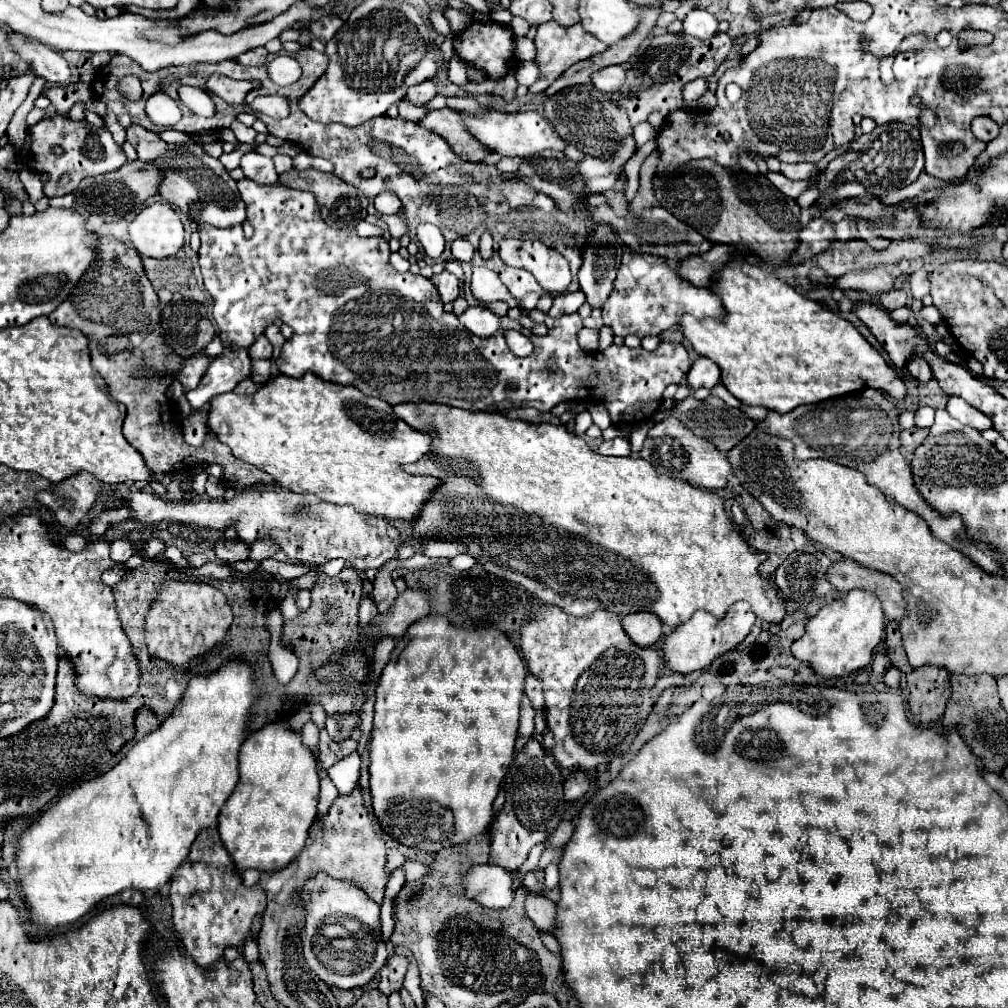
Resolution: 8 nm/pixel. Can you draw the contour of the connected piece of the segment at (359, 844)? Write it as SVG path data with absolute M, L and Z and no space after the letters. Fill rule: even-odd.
M355 787L349 795L339 795L329 813L319 817L309 831L305 849L301 851L301 869L291 869L285 867L281 871L275 873L267 873L267 881L265 883L265 891L267 897L289 897L289 893L293 893L293 889L297 889L297 885L303 885L313 879L317 873L325 873L333 879L339 881L351 881L355 885L361 885L361 889L365 889L365 893L377 903L381 905L385 899L385 885L389 879L387 873L387 845L385 839L375 831L375 821L371 819L361 789Z

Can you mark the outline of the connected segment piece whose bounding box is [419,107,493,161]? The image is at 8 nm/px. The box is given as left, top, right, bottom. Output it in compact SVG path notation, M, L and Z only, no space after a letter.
M449 107L439 111L429 111L419 123L425 125L425 129L435 131L443 139L447 139L451 149L465 161L483 161L489 153L493 153L489 151L489 147L479 145L479 141L469 133L461 111Z

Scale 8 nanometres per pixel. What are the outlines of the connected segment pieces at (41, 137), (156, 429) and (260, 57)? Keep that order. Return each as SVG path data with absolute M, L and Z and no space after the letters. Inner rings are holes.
M55 113L53 117L45 117L39 123L35 123L33 127L29 127L27 145L23 145L23 149L21 149L21 159L27 167L33 167L35 171L45 173L49 177L47 183L45 183L45 195L47 197L57 197L57 195L71 193L83 177L109 173L109 171L115 171L115 169L119 169L121 165L127 163L123 147L113 141L113 137L107 129L95 127L93 123L87 123L87 121L71 121L69 117L65 117L61 113ZM53 145L61 145L65 153L61 157L55 157L51 153ZM31 153L33 153L35 161L31 161ZM63 173L69 173L71 183L69 183L69 187L57 189L57 179Z
M99 239L99 255L91 263L91 269L81 277L81 283L83 289L77 295L67 297L67 301L63 301L53 315L49 315L49 321L59 327L85 333L89 339L93 369L105 379L109 393L127 407L123 437L141 453L145 465L155 474L164 472L173 475L185 472L186 468L205 464L205 451L213 451L217 457L215 463L223 465L225 469L227 487L245 489L255 483L275 483L267 473L233 457L231 449L219 443L211 433L208 433L203 447L193 447L184 441L175 409L167 412L169 401L165 391L171 377L163 377L165 371L181 369L181 359L163 345L159 299L143 271L139 253L121 241ZM135 369L145 371L143 381L141 377L135 379Z
M259 47L259 49L251 49L249 53L241 53L241 57L237 57L237 61L241 65L263 65L267 61L269 53L265 47Z

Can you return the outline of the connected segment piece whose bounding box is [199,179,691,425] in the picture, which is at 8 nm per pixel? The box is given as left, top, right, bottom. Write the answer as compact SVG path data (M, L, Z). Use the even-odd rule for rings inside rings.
M251 179L239 181L237 187L243 201L247 203L247 219L255 233L251 239L247 239L241 225L233 225L229 229L201 225L199 265L203 283L213 297L213 317L225 347L235 343L248 349L275 319L281 319L293 327L293 337L283 345L281 361L277 361L277 369L289 377L301 377L303 373L311 371L325 381L353 385L365 395L381 397L389 405L427 401L447 403L469 411L507 411L511 407L528 405L544 413L550 412L561 401L591 399L595 391L595 401L601 399L615 425L635 425L659 407L659 393L663 399L663 389L669 383L679 385L683 379L683 369L691 367L687 349L681 343L659 343L655 351L647 351L643 347L629 349L625 345L611 345L605 353L595 353L593 357L577 343L577 333L581 331L581 319L577 313L559 317L555 327L545 337L533 335L518 321L507 316L505 326L503 324L495 337L477 337L457 321L457 315L443 311L443 303L437 299L439 295L431 279L413 275L411 271L399 273L389 265L391 251L383 237L363 239L355 233L355 229L327 227L319 215L313 193L289 189L279 183L259 185ZM505 328L527 335L535 345L533 355L525 359L515 357L505 343ZM551 357L557 359L557 375L547 373L547 361Z

